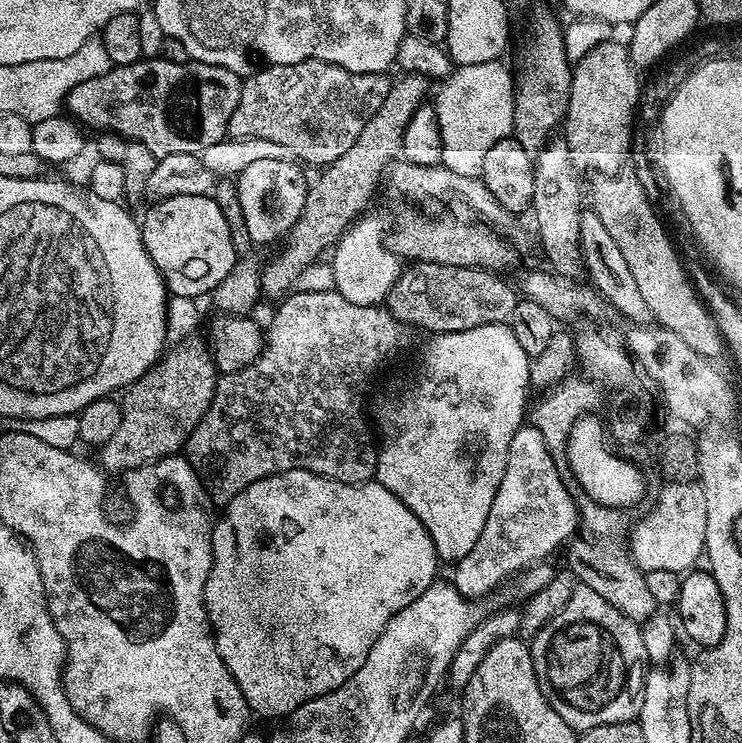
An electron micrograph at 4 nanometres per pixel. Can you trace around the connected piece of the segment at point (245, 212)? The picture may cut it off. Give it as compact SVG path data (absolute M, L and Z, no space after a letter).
M262 158L259 162L246 166L246 170L242 170L240 175L235 177L238 200L242 202L242 216L246 218L253 245L270 244L276 239L279 241L287 237L298 222L306 206L310 187L309 177L304 177L304 172L299 166L301 167L292 158Z

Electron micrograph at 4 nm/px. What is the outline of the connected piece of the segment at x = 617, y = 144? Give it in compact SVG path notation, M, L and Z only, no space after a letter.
M613 38L594 46L590 54L575 61L568 112L562 125L563 139L568 141L572 159L592 164L593 173L600 174L611 160L620 160L632 144L632 119L636 107L642 104L642 89L638 69L633 64L627 47Z

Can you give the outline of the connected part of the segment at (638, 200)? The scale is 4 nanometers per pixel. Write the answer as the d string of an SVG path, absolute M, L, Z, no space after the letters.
M600 174L595 177L592 192L590 188L590 208L598 214L598 218L602 218L602 226L606 226L606 231L612 235L614 242L618 242L618 250L622 250L622 255L626 257L626 266L630 266L630 274L634 274L638 290L642 293L646 304L650 306L655 323L659 327L678 334L678 338L682 338L682 342L686 342L690 350L702 354L710 361L719 361L719 356L722 354L724 356L726 352L725 342L720 336L714 318L708 311L708 306L697 296L696 288L689 276L689 269L680 261L680 256L676 253L676 248L672 245L672 240L668 237L659 214L652 209L652 200L648 197L643 182L636 176L608 175Z

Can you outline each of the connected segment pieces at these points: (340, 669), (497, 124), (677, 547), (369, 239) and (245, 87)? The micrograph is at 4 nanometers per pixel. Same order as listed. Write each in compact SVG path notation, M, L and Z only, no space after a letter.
M295 468L262 478L254 482L254 486L246 486L242 494L223 505L222 512L224 517L221 520L219 517L212 529L212 569L204 587L204 605L208 621L212 624L212 634L216 637L218 654L222 654L222 662L226 662L234 682L238 682L238 690L242 690L249 709L255 715L257 712L260 716L287 718L291 712L298 710L298 706L342 686L366 662L374 642L382 630L386 630L390 618L394 618L398 610L410 606L437 579L436 547L424 524L393 492L378 482L347 484L310 470Z
M503 59L461 64L434 92L438 124L442 134L443 165L454 174L479 178L486 154L494 142L509 139L514 132L516 80Z
M700 482L676 484L672 496L676 501L668 500L661 506L660 512L652 512L640 525L631 529L630 556L634 563L645 573L656 570L674 571L679 574L687 573L697 567L696 559L705 555L706 524L708 522L708 506L704 485Z
M378 214L372 215L362 216L341 236L339 243L335 245L333 251L335 254L332 257L335 289L347 301L360 306L381 305L387 299L389 291L400 279L402 271L401 259L396 257L386 243L389 231L387 220Z
M325 60L257 67L243 77L238 106L230 114L228 136L282 142L301 161L319 166L333 164L358 142L362 126L386 102L386 94L393 86L388 78L382 72L351 72Z

